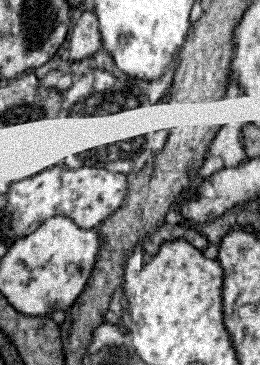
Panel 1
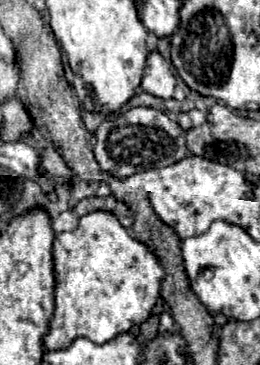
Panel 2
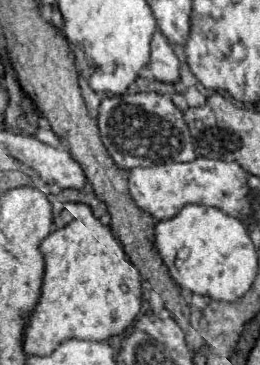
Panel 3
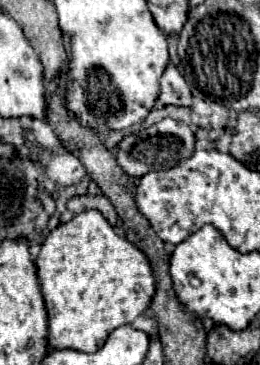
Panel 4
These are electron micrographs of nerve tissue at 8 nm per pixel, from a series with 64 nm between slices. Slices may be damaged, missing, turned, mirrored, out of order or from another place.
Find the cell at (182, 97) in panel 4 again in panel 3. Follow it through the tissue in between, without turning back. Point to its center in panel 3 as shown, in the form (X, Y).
(164, 66)

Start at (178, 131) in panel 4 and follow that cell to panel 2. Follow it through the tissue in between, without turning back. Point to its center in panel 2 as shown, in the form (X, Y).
(126, 144)

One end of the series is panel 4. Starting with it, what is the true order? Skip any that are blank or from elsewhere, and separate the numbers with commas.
4, 2, 1, 3

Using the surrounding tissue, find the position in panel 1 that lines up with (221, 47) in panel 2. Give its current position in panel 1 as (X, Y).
(23, 24)

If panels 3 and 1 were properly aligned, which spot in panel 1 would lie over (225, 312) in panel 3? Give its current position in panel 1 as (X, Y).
(32, 321)

